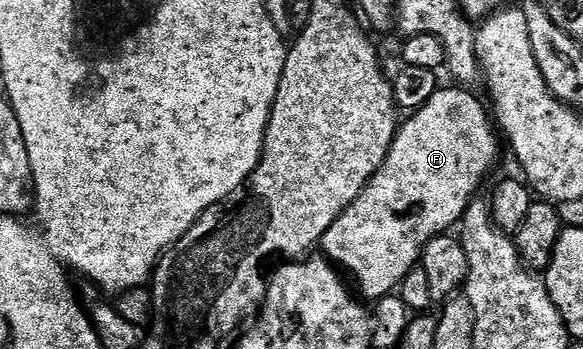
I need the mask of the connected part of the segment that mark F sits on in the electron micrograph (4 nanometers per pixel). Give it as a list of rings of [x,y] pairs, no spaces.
[[[440,87],[429,103],[408,117],[411,118],[400,124],[395,142],[379,172],[373,175],[358,199],[340,215],[337,223],[325,231],[321,242],[327,260],[349,277],[351,273],[352,282],[359,281],[358,292],[364,298],[390,297],[400,288],[411,270],[420,264],[423,249],[432,239],[444,236],[450,225],[458,226],[462,222],[468,205],[476,200],[479,184],[486,179],[487,172],[499,157],[500,134],[491,130],[492,118],[489,113],[487,118],[477,98],[459,89]]]

